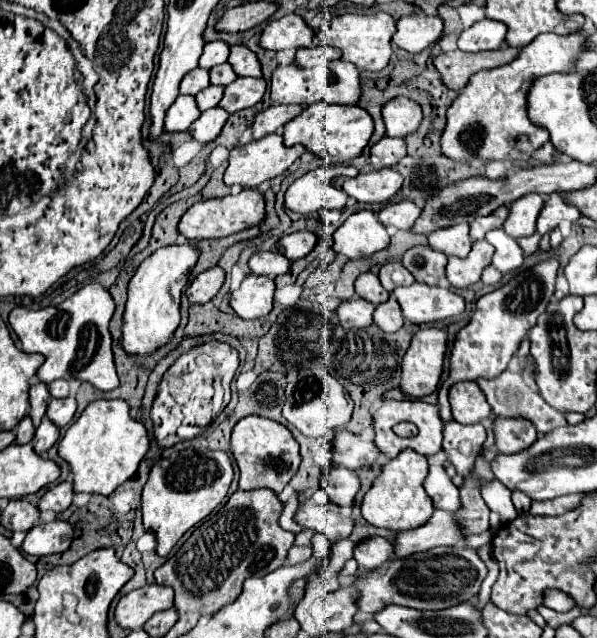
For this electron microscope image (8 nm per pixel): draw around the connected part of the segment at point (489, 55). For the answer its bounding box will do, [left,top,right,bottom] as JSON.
[434,48,518,90]

